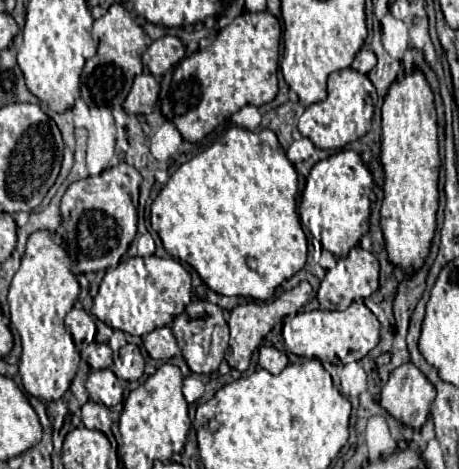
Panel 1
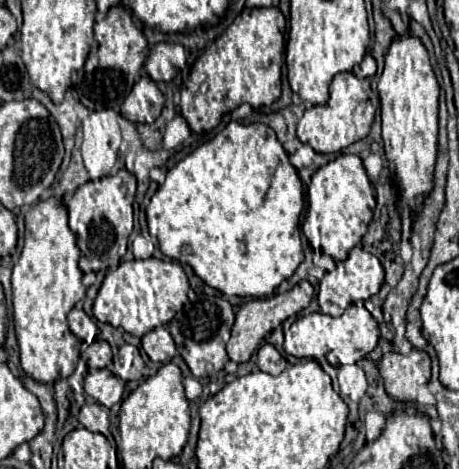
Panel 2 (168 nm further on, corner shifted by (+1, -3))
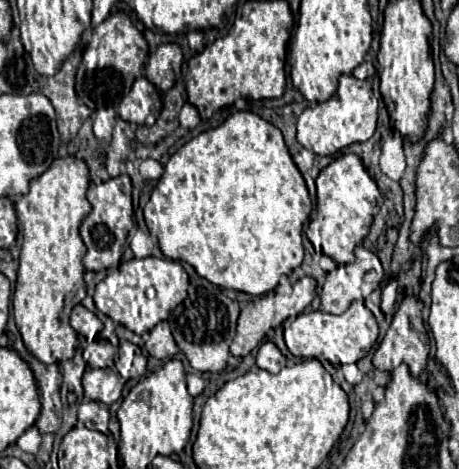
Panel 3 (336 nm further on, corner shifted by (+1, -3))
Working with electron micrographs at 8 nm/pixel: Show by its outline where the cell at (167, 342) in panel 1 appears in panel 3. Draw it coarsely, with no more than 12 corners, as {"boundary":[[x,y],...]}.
{"boundary":[[158,322],[146,336],[150,356],[166,360],[178,352],[168,322]]}

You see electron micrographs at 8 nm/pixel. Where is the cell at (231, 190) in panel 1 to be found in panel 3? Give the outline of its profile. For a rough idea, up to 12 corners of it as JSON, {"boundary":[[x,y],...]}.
{"boundary":[[244,110],[164,164],[172,260],[262,296],[312,212],[282,132]]}

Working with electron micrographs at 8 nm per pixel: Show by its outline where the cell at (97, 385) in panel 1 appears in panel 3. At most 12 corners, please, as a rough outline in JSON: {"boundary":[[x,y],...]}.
{"boundary":[[112,368],[86,370],[87,400],[112,404],[122,396],[124,378]]}

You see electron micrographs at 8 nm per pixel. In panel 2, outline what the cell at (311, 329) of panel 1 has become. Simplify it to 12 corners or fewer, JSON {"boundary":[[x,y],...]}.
{"boundary":[[364,304],[338,318],[319,311],[284,332],[284,352],[334,367],[378,344]]}

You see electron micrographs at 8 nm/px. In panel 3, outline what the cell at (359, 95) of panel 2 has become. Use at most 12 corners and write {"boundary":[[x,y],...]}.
{"boundary":[[352,74],[298,118],[298,142],[318,154],[372,138],[378,98]]}

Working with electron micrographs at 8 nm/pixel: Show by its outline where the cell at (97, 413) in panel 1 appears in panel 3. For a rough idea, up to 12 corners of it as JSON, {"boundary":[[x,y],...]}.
{"boundary":[[82,402],[78,422],[90,430],[108,429],[110,412],[102,402]]}

